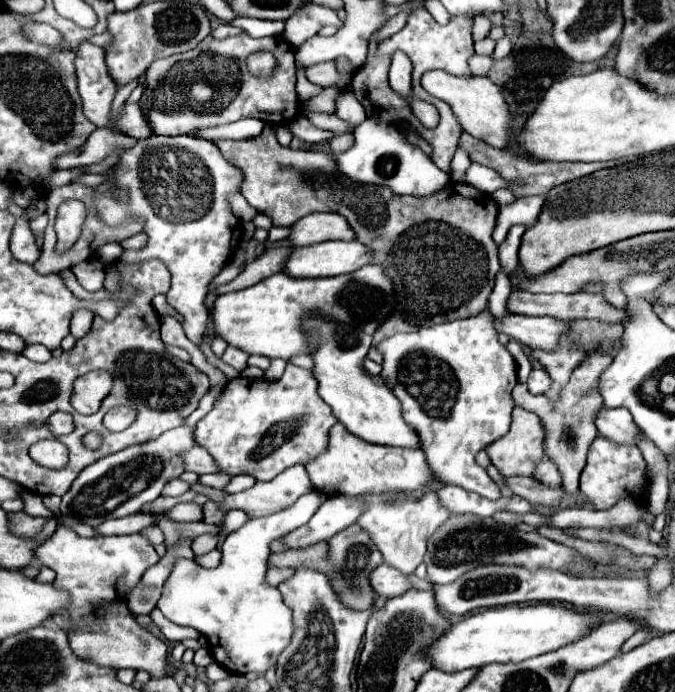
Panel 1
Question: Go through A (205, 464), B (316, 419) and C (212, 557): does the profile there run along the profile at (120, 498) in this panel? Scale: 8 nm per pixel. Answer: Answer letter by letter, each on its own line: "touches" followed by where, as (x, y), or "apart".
A: touches (183, 457)
B: touches (195, 436)
C: apart

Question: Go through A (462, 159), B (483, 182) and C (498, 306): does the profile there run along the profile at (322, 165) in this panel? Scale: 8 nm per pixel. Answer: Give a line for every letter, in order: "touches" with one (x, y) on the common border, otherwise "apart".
A: touches (458, 181)
B: touches (478, 188)
C: touches (492, 289)

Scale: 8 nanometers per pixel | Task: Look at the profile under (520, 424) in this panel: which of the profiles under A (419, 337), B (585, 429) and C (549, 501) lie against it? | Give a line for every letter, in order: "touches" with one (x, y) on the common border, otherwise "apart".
A: touches (506, 432)
B: touches (545, 436)
C: touches (518, 476)

